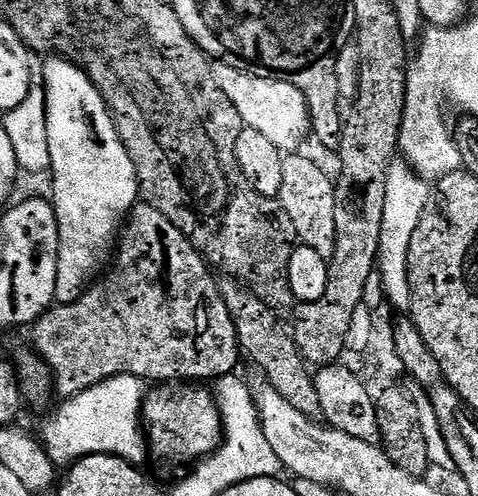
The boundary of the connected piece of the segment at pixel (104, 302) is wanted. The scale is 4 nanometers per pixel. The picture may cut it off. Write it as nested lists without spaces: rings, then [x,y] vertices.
[[[141,201],[129,212],[120,232],[119,242],[115,247],[115,258],[111,266],[90,286],[88,291],[70,303],[54,305],[37,318],[37,322],[32,324],[33,343],[38,355],[45,360],[45,363],[53,370],[53,386],[56,394],[62,397],[72,397],[83,393],[88,387],[99,385],[116,375],[134,375],[146,381],[152,381],[157,385],[169,385],[174,381],[205,381],[201,379],[210,379],[216,381],[222,379],[225,375],[232,375],[238,370],[237,358],[242,358],[243,352],[237,334],[235,333],[235,321],[231,321],[231,313],[227,313],[227,305],[221,296],[221,288],[218,280],[213,280],[214,272],[210,264],[206,263],[204,255],[200,255],[191,245],[191,241],[159,209],[155,209],[150,203]]]

